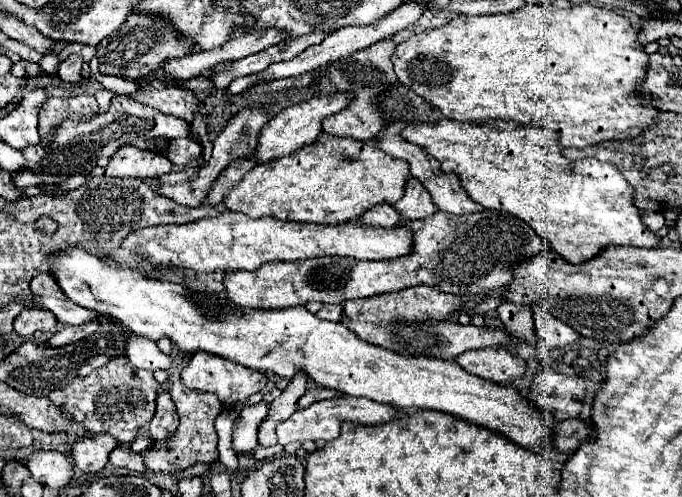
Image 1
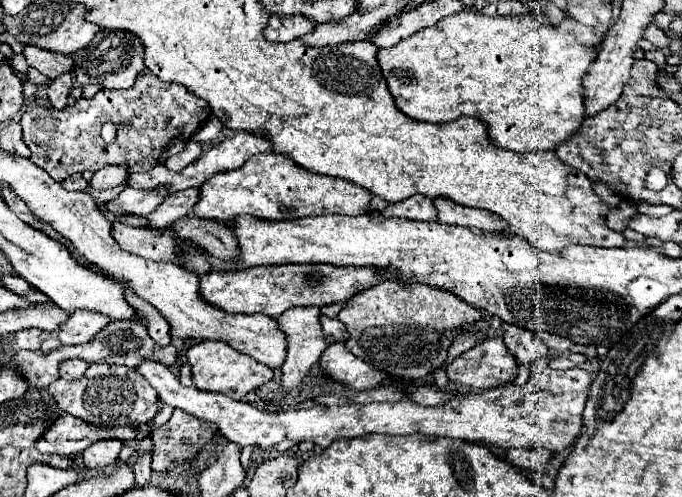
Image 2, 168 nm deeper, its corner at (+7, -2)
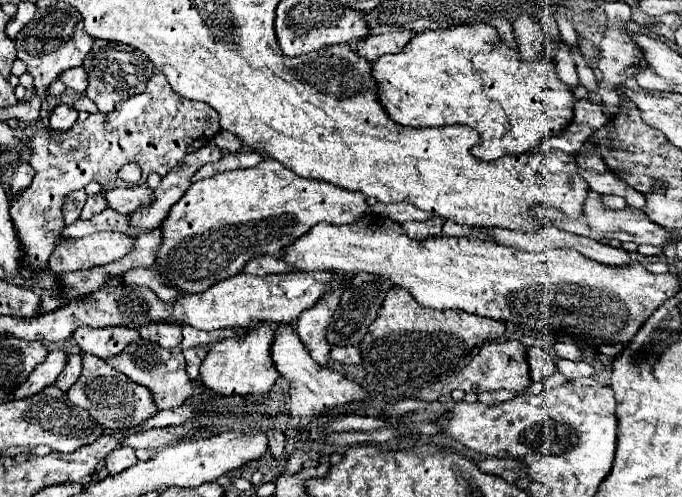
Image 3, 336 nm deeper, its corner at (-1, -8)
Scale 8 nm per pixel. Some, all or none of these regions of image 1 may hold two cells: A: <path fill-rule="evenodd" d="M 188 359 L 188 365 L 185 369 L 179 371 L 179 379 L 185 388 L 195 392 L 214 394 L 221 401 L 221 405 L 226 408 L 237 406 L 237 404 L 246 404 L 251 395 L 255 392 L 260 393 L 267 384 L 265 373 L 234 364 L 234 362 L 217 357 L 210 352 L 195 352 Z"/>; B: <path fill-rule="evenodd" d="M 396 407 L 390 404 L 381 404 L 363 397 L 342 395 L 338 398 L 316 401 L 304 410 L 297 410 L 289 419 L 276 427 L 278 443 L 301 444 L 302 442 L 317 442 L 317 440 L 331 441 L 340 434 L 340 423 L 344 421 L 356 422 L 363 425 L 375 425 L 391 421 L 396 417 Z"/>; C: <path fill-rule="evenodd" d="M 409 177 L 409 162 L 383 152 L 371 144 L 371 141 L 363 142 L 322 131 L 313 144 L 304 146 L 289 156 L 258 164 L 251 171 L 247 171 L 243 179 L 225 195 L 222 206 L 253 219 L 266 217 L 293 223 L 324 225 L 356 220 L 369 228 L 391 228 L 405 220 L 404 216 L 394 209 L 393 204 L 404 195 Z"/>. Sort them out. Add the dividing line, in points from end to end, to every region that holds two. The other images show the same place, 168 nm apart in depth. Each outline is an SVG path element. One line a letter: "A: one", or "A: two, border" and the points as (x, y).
A: one
B: one
C: two, border (392, 204), (388, 201), (377, 203), (355, 219)

